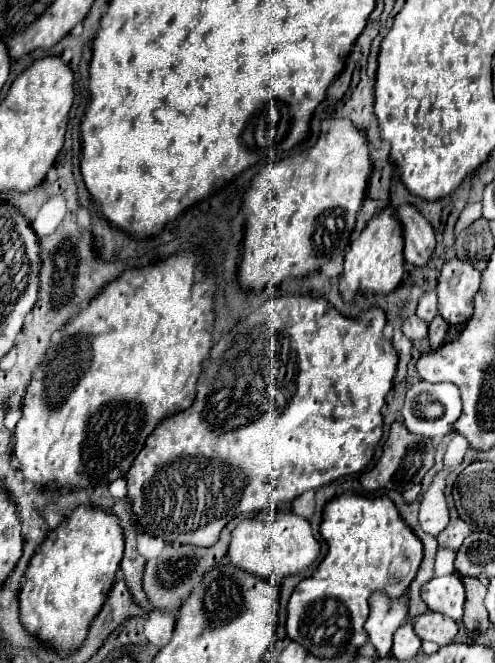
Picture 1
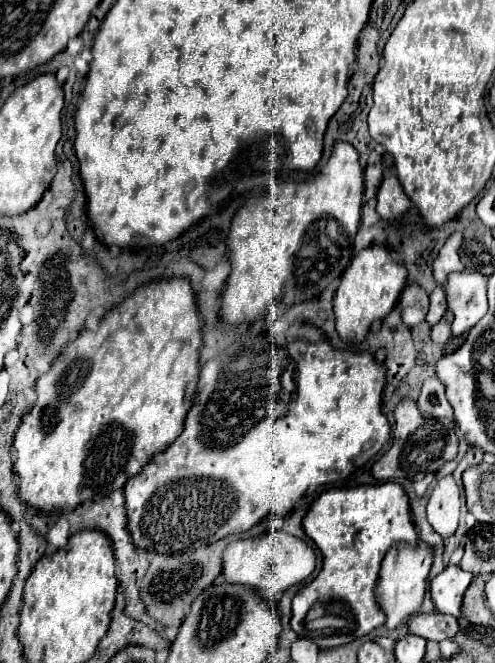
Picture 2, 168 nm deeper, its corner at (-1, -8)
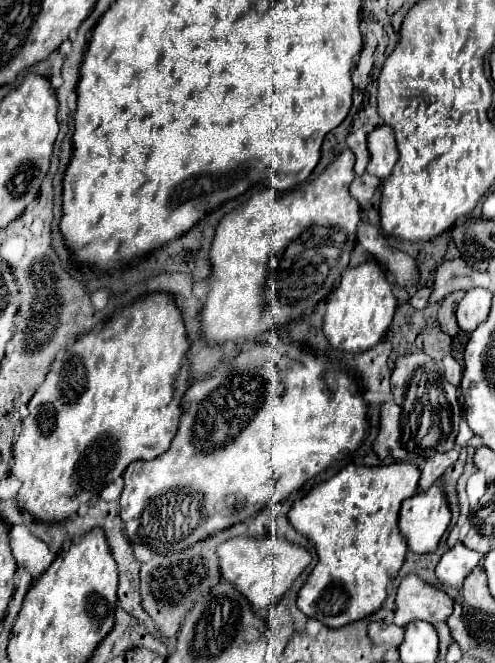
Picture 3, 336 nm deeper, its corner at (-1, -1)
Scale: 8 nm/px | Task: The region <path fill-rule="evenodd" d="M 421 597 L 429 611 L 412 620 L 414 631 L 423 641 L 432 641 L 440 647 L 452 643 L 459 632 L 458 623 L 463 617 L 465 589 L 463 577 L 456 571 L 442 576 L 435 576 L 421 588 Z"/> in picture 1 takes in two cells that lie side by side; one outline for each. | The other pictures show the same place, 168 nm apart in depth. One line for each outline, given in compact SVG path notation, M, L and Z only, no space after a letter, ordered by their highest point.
M456 571L435 576L421 588L421 597L429 611L449 616L459 623L463 617L465 589L463 577Z
M428 611L412 620L414 631L423 641L432 641L440 647L452 643L459 632L458 623L449 616Z

